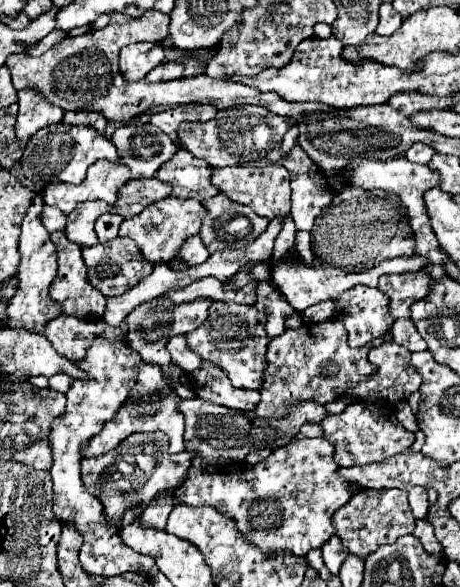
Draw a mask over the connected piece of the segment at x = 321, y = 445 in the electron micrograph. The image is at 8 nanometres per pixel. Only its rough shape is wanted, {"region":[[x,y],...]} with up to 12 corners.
{"region":[[329,441],[193,467],[175,497],[307,555],[353,497]]}

